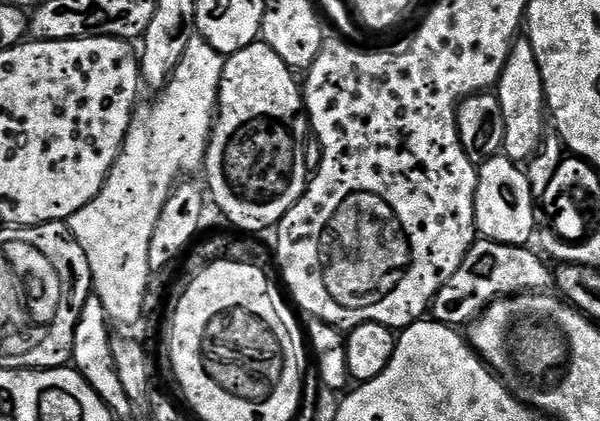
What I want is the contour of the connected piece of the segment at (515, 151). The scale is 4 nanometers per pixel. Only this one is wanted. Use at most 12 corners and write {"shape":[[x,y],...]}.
{"shape":[[512,43],[494,94],[503,155],[527,165],[544,143],[542,70]]}

